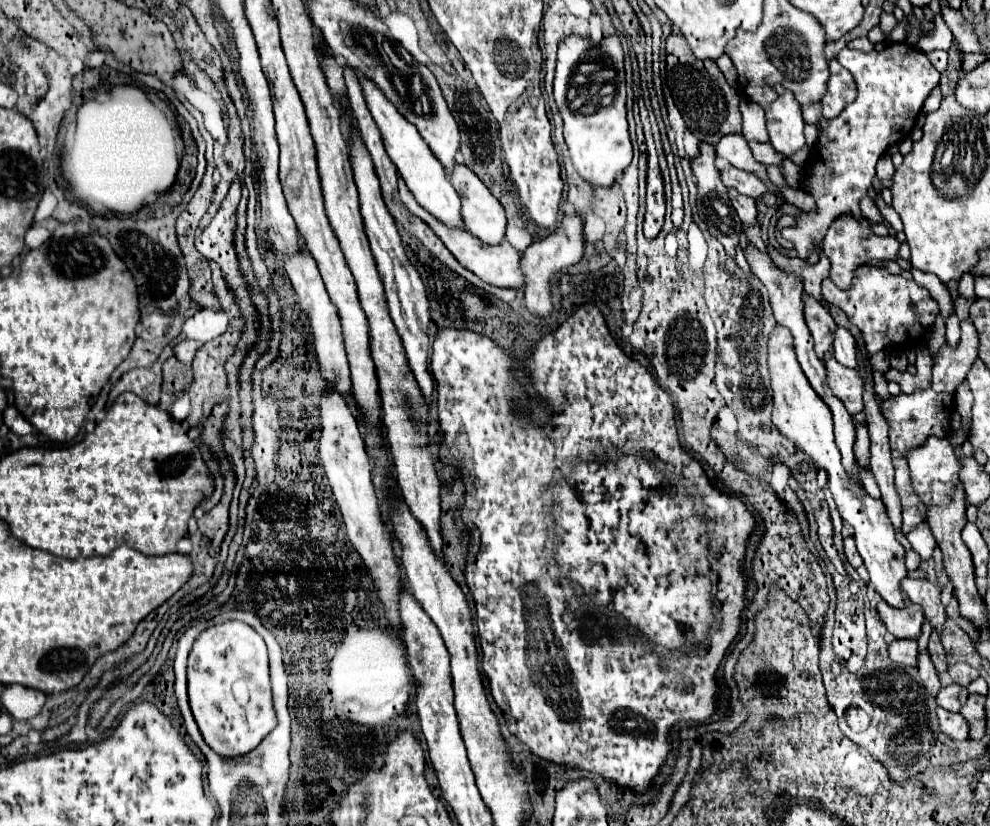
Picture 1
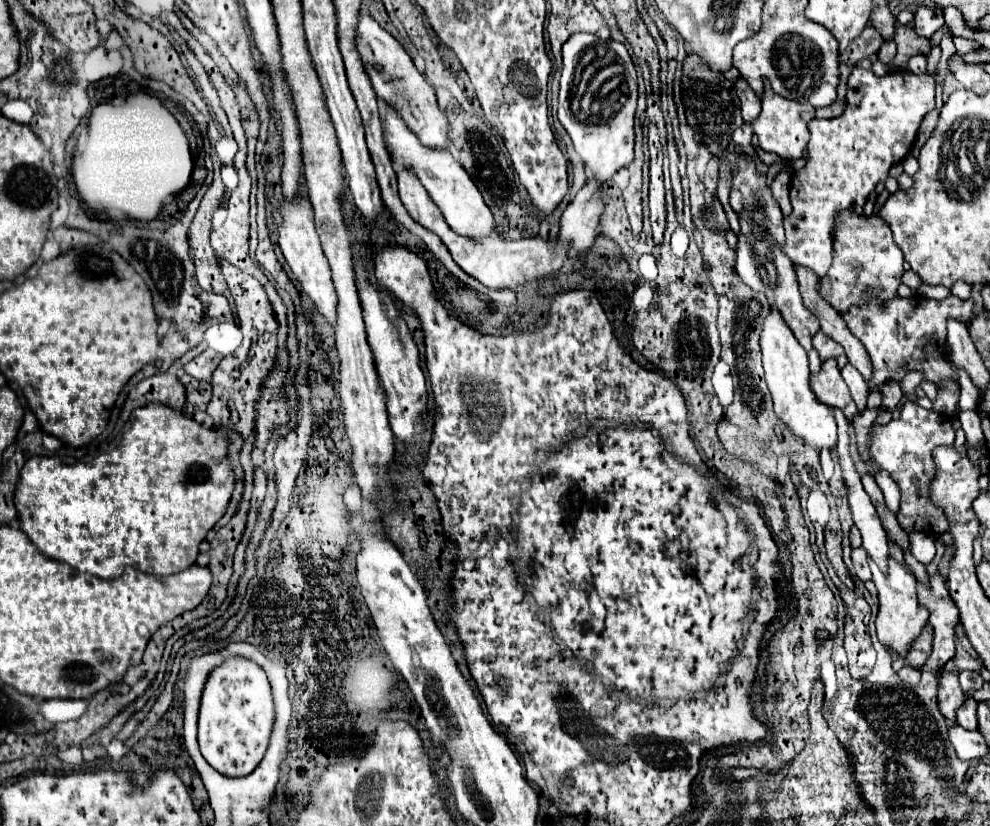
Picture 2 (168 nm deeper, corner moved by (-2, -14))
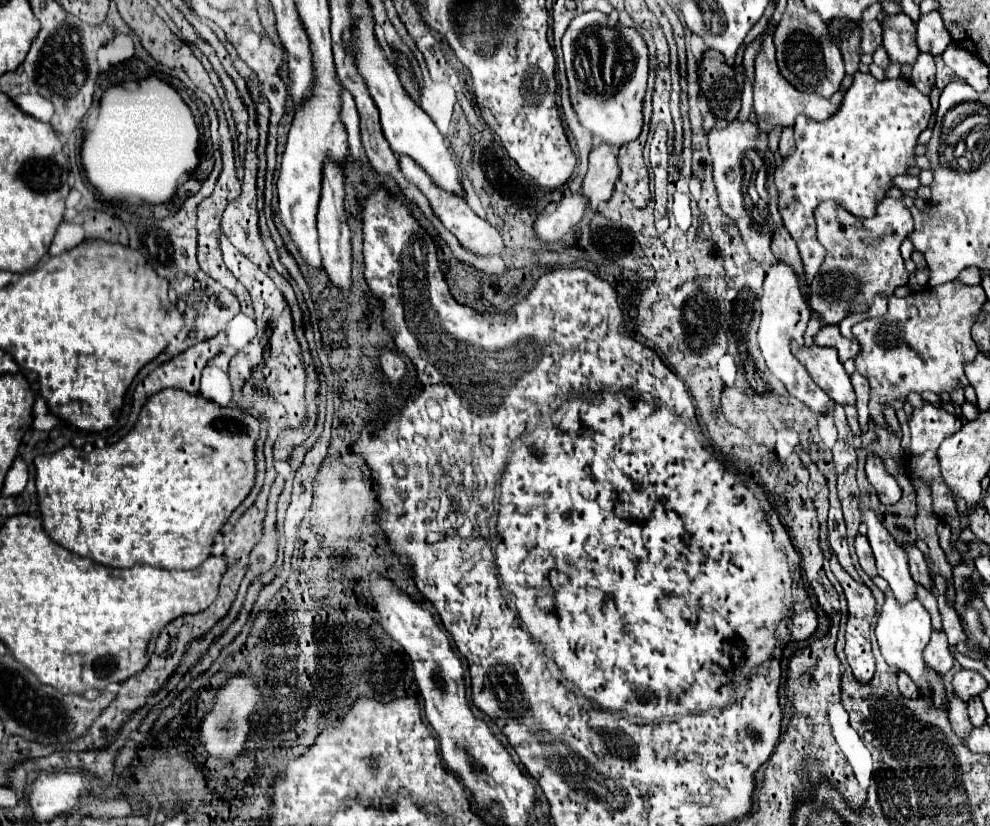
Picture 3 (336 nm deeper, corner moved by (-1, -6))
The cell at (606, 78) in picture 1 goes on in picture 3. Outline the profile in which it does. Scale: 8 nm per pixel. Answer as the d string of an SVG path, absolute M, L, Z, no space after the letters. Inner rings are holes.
M586 12L572 20L562 36L562 52L570 88L570 102L580 124L596 142L626 146L640 134L642 100L648 78L648 48L634 28L610 24L602 12Z

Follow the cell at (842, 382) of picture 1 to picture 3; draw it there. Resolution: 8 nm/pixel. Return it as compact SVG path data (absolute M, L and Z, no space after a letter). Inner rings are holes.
M794 346L794 356L808 370L810 378L836 402L836 404L854 404L854 388L850 384L850 376L838 360L836 348L822 346Z

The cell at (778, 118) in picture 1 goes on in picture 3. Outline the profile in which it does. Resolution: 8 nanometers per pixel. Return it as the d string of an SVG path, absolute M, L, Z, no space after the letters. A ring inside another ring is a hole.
M772 30L762 42L762 52L756 56L756 82L754 82L754 112L758 118L758 128L762 134L770 134L776 126L790 128L794 126L794 120L798 114L803 114L813 120L823 121L836 112L836 108L842 104L842 94L836 92L832 98L822 98L816 94L804 94L798 92L792 84L788 84L778 68L774 58L774 44L772 44Z

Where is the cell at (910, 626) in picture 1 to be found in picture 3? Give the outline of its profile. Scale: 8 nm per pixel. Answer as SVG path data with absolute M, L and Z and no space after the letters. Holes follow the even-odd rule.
M938 630L932 632L932 638L924 648L924 662L926 662L926 666L934 668L936 672L948 672L952 668L954 660L950 656L944 632L938 632Z

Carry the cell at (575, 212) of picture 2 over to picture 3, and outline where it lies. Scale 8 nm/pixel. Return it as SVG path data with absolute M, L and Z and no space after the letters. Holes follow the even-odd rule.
M598 144L590 152L590 168L582 180L580 196L586 198L586 208L596 212L598 204L608 200L614 192L614 180L618 178L618 160L608 144Z

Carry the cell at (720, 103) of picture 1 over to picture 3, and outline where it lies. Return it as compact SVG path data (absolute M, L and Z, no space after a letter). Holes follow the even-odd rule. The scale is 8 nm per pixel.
M704 52L698 70L698 86L716 120L724 118L726 122L732 122L736 118L740 110L744 76L736 68L724 64L720 52Z

